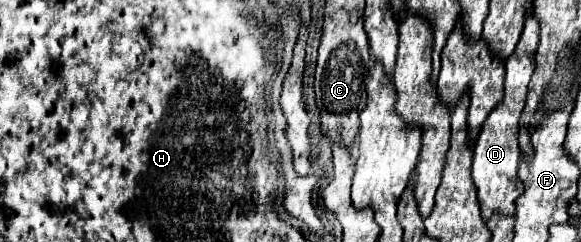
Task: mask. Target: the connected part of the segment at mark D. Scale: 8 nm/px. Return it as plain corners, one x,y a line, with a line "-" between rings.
535,19
525,21
523,37
519,39
519,45
515,47
515,53
507,59
505,69
505,99
491,111
487,121
481,127
481,133
475,143
475,157
473,157
473,183
477,187
477,197
481,203
481,217
487,223
491,215
515,215
515,199
523,193
523,183
517,177
517,167
519,167
519,117
525,107
527,99
527,87
529,79
535,69
535,49
539,41
539,25

